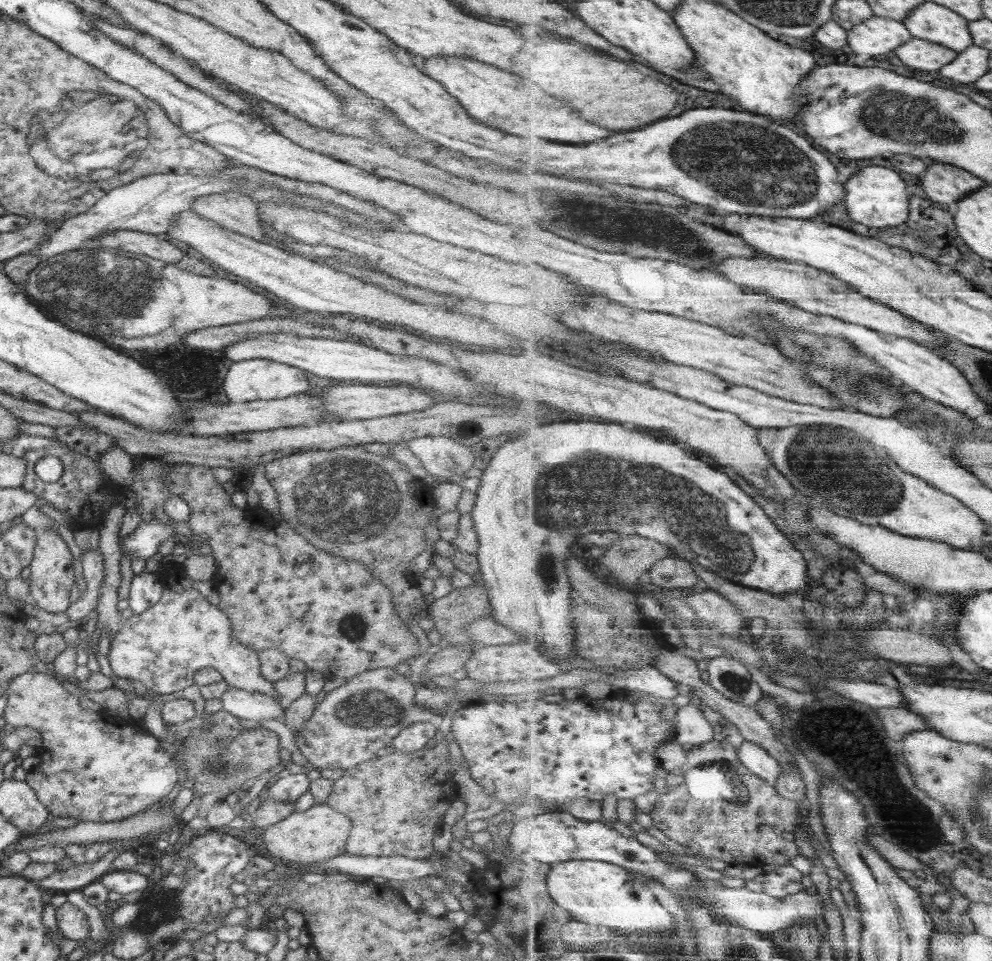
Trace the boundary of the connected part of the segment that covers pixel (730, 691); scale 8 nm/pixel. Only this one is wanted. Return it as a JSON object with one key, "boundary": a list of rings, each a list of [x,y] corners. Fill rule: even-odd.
{"boundary":[[[720,656],[709,662],[707,679],[726,698],[756,706],[763,697],[762,686],[754,680],[752,672],[740,662],[726,656]]]}

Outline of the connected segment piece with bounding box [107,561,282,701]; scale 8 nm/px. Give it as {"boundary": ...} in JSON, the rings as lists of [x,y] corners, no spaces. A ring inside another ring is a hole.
{"boundary":[[[162,561],[155,572],[162,584],[160,600],[141,614],[132,615],[120,628],[120,632],[111,641],[107,658],[112,672],[119,677],[142,684],[157,693],[172,695],[173,692],[182,691],[194,684],[194,673],[204,667],[215,668],[223,676],[228,685],[236,689],[266,693],[278,701],[282,696],[274,690],[273,682],[266,680],[260,672],[260,662],[257,652],[248,646],[242,646],[232,638],[232,630],[228,617],[216,606],[194,588],[194,581],[186,571],[183,564],[170,564]]]}

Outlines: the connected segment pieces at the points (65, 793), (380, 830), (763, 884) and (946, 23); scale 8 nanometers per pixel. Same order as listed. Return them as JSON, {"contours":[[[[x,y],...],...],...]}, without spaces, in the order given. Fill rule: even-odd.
{"contours":[[[[28,672],[20,674],[20,676],[16,676],[16,678],[13,678],[12,682],[10,682],[10,686],[8,686],[6,694],[8,694],[8,699],[3,713],[5,721],[13,727],[28,727],[32,729],[40,740],[42,740],[42,750],[40,750],[39,757],[42,762],[27,772],[28,774],[24,782],[36,792],[38,801],[48,808],[48,811],[53,815],[53,817],[74,818],[79,821],[91,822],[116,822],[124,820],[135,816],[136,814],[145,812],[156,802],[162,801],[170,794],[177,784],[177,764],[175,763],[174,758],[172,758],[166,750],[161,748],[159,740],[157,740],[156,737],[154,737],[149,731],[140,732],[140,730],[135,726],[134,721],[129,718],[123,717],[119,719],[116,717],[110,717],[108,716],[107,711],[103,709],[99,712],[84,709],[80,705],[78,697],[66,691],[62,684],[48,672]]],[[[439,736],[434,748],[422,748],[415,752],[401,754],[380,754],[378,758],[362,762],[350,768],[333,781],[333,790],[326,802],[332,809],[346,814],[352,820],[352,831],[346,840],[344,852],[356,856],[395,857],[396,855],[412,859],[430,859],[435,850],[432,840],[443,822],[450,806],[458,800],[452,764],[449,762],[450,750],[447,741]]],[[[779,865],[774,871],[763,872],[747,881],[746,887],[754,892],[764,892],[778,898],[786,898],[792,894],[803,892],[804,874],[796,866]]],[[[926,2],[904,23],[916,37],[940,43],[960,53],[976,46],[971,20],[937,2]]]]}

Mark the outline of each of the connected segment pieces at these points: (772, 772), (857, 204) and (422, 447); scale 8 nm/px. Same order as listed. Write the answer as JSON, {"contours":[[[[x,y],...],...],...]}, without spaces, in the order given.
{"contours":[[[[745,741],[739,750],[740,761],[749,769],[775,786],[783,772],[780,762],[762,745]]],[[[891,165],[870,166],[870,168],[862,168],[862,172],[856,172],[845,180],[848,189],[845,201],[846,212],[854,221],[868,227],[886,228],[886,226],[900,226],[910,220],[912,194],[908,192],[910,186],[902,178],[900,170]]],[[[416,437],[405,441],[404,444],[422,461],[428,474],[440,479],[454,474],[464,476],[473,466],[474,455],[471,447],[452,437]]]]}

